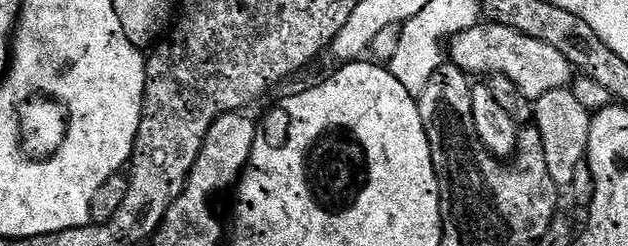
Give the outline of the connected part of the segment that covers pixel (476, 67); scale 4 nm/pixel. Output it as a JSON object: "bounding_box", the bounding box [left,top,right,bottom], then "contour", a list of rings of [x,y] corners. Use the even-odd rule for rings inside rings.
{"bounding_box":[447,22,575,102],"contour":[[[479,22],[474,28],[454,36],[448,41],[447,56],[466,74],[503,74],[534,102],[543,94],[551,94],[551,90],[569,88],[575,75],[574,68],[567,58],[563,58],[563,54],[559,54],[559,50],[555,50],[555,46],[547,46],[547,42],[539,42],[539,38],[527,38],[527,34],[519,34],[507,26],[488,22]]]}

